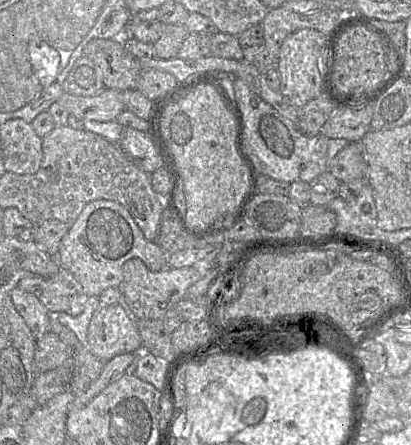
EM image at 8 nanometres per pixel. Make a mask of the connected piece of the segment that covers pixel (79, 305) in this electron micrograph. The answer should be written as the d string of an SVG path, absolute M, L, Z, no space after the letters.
M61 265L54 277L25 277L17 287L33 294L50 313L64 312L78 316L90 301L96 299L90 298L82 285Z

